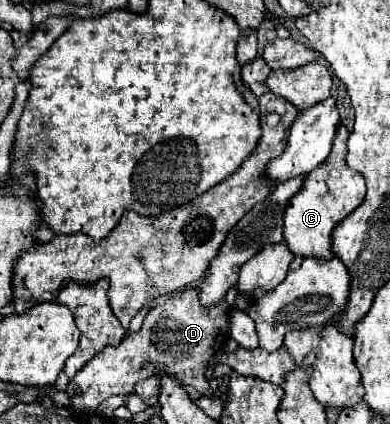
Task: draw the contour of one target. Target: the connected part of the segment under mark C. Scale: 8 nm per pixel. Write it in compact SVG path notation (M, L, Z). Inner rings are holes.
M338 125L332 153L326 157L326 161L320 167L310 171L302 189L286 205L284 241L294 255L330 261L334 257L334 253L332 253L334 227L338 227L338 223L342 223L350 213L354 213L354 209L364 201L366 183L364 183L362 175L358 175L358 171L346 167L348 135L350 135L348 129L344 125Z

